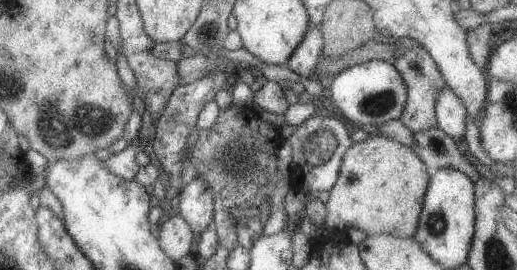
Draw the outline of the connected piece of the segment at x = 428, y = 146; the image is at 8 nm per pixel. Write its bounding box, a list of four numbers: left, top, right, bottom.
[413,127,481,183]

